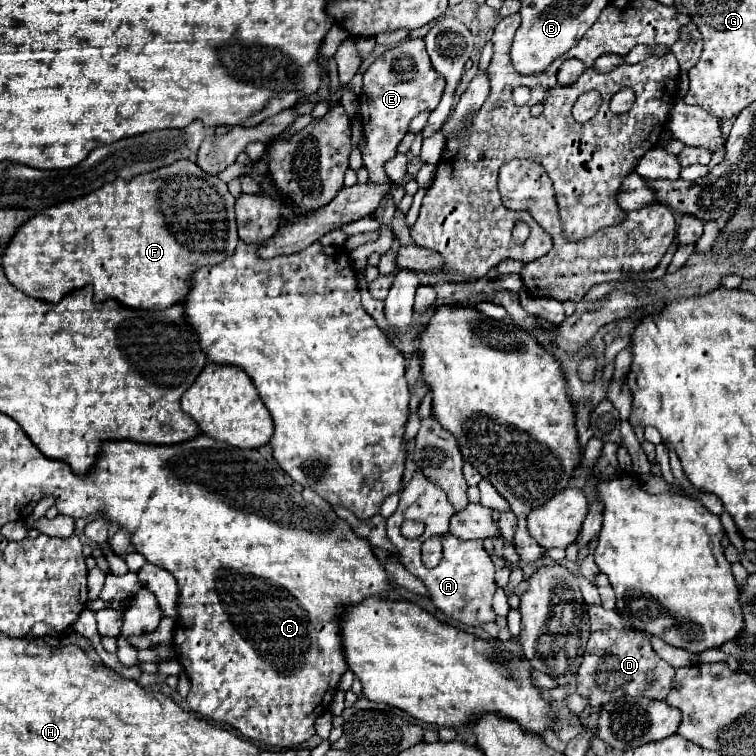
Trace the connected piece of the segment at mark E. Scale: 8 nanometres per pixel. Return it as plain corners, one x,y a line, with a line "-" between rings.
422,39
402,41
368,67
360,93
360,117
364,125
362,163
368,169
368,183
388,183
388,173
384,169
386,161
398,153
396,147
408,133
410,121
426,109
436,109
442,91
444,79
434,71
434,67
430,67
430,57
426,55

